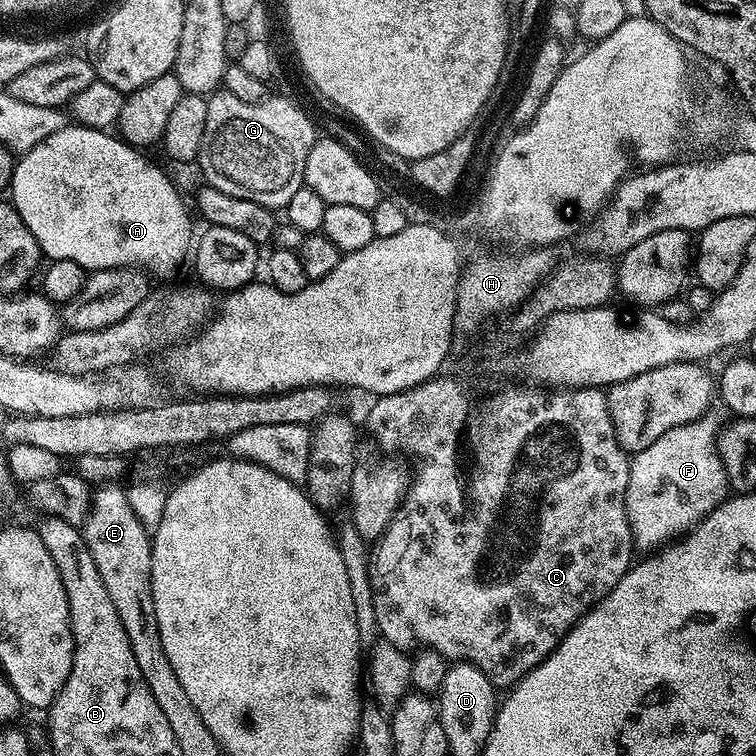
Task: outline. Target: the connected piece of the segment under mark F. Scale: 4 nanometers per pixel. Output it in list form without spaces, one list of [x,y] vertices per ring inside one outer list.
[[[705,414],[689,424],[674,426],[670,430],[666,430],[666,434],[662,434],[662,438],[658,438],[658,442],[650,442],[650,446],[646,446],[646,450],[635,453],[631,457],[632,469],[630,470],[630,482],[626,486],[626,502],[624,505],[626,506],[626,514],[628,515],[630,530],[632,531],[632,543],[637,549],[652,548],[648,550],[656,550],[669,542],[675,541],[677,538],[683,537],[691,532],[704,517],[709,516],[729,495],[730,489],[728,479],[726,478],[726,470],[724,469],[723,462],[720,461],[720,449],[718,447],[718,433],[721,431],[721,428],[722,423],[720,424],[718,417]]]

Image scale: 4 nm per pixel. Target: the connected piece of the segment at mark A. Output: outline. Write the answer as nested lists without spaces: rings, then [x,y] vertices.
[[[73,123],[72,128],[57,127],[54,134],[50,134],[44,141],[38,142],[36,146],[23,153],[15,161],[12,170],[12,182],[10,185],[10,203],[16,212],[26,222],[30,234],[38,242],[41,253],[49,261],[69,260],[78,262],[86,270],[99,270],[102,268],[134,268],[143,270],[145,273],[154,275],[160,279],[160,282],[168,282],[172,275],[180,268],[180,263],[184,259],[189,259],[190,253],[194,248],[194,232],[192,236],[192,220],[188,217],[188,212],[184,209],[184,204],[180,201],[180,192],[172,185],[172,180],[155,164],[152,160],[147,160],[145,153],[141,149],[132,147],[125,140],[121,140],[119,135],[113,134],[108,130],[99,128],[83,128],[78,123]]]

